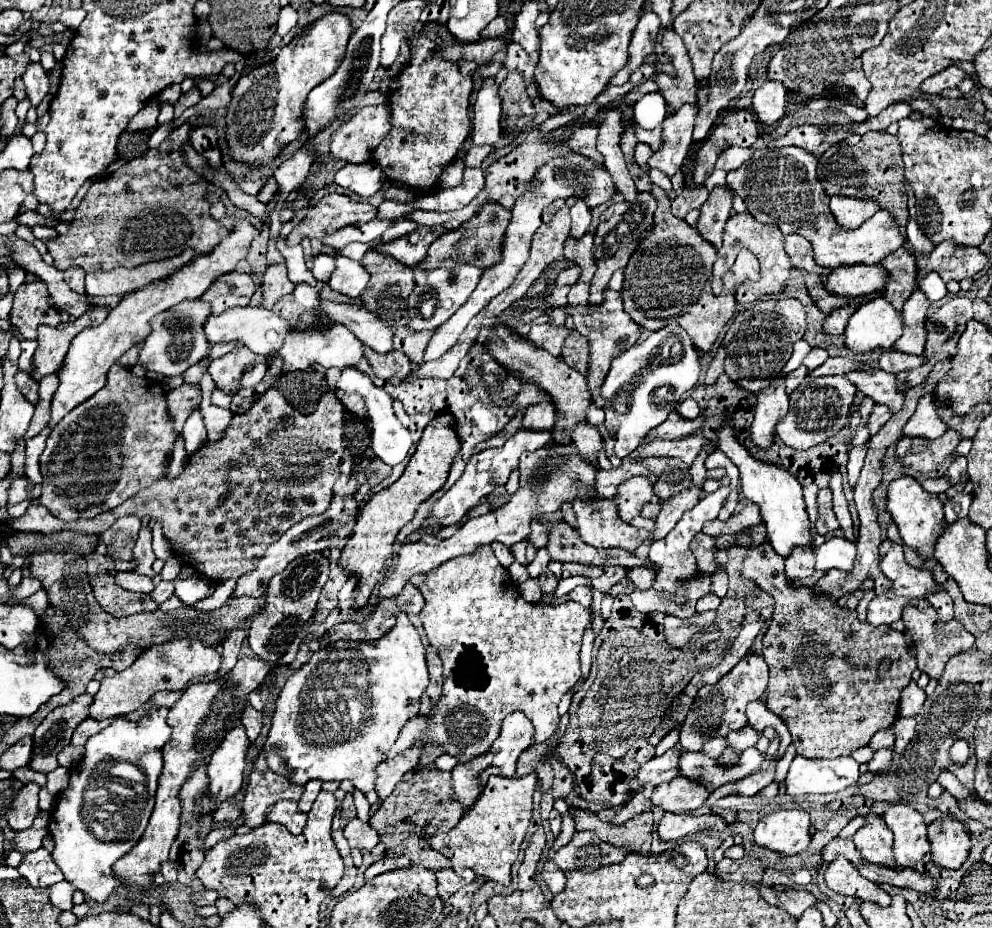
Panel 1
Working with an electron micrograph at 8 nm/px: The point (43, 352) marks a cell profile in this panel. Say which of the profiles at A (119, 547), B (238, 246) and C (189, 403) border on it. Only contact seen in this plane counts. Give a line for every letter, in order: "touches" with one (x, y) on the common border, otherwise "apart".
A: apart
B: touches (79, 333)
C: apart

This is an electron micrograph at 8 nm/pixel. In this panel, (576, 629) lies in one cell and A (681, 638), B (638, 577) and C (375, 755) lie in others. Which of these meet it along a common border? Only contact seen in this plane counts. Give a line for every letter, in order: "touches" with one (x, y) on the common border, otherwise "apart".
A: apart
B: apart
C: touches (398, 736)

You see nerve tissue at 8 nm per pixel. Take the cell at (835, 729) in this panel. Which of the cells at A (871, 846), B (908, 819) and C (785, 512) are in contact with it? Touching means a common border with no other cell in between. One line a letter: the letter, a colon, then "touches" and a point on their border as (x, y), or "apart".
A: apart
B: apart
C: touches (774, 550)

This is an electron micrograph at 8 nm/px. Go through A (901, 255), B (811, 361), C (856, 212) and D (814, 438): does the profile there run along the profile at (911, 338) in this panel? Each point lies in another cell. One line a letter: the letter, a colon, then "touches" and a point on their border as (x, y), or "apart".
A: touches (907, 299)
B: apart
C: apart
D: apart

